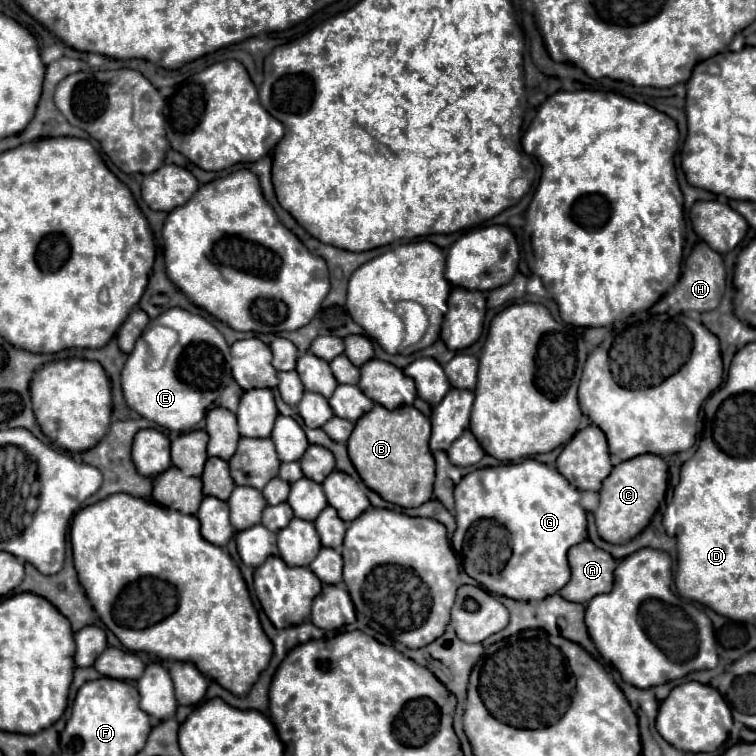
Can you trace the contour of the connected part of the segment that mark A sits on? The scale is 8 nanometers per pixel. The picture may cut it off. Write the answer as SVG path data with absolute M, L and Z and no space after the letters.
M584 540L568 550L568 564L572 578L558 592L564 600L586 604L594 596L612 590L616 560L602 548L596 548L590 540Z

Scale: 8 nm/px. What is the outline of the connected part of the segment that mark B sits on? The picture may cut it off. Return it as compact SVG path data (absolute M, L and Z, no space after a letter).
M376 404L356 422L348 440L348 456L370 490L396 506L416 508L432 498L434 458L428 440L430 420L420 410L414 406L386 410Z

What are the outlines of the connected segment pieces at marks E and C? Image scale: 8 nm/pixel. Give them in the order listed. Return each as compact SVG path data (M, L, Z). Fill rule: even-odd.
M170 308L160 314L152 324L168 326L178 332L178 344L170 350L166 362L158 370L150 370L146 360L146 344L140 338L130 352L122 370L122 390L126 404L140 416L156 422L170 432L192 430L232 380L230 374L230 346L224 336L202 316L190 314L182 308Z
M642 454L640 458L632 458L614 466L612 474L602 482L600 506L594 512L598 534L610 544L626 544L636 538L650 524L650 518L658 510L660 502L666 496L673 498L675 485L671 484L668 474L664 458L656 454Z

